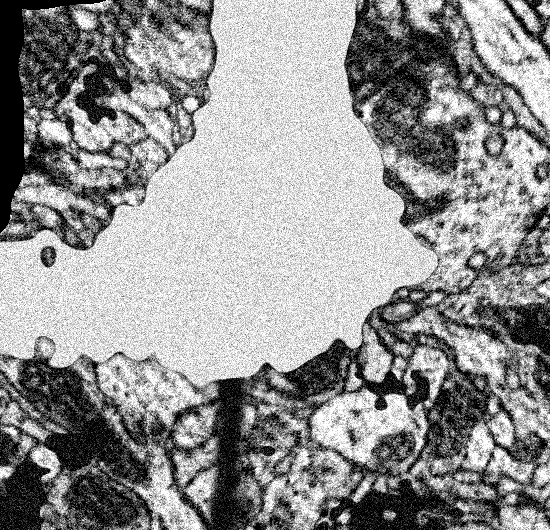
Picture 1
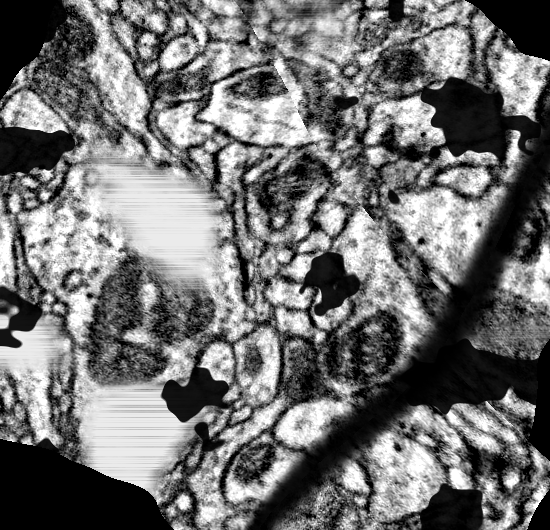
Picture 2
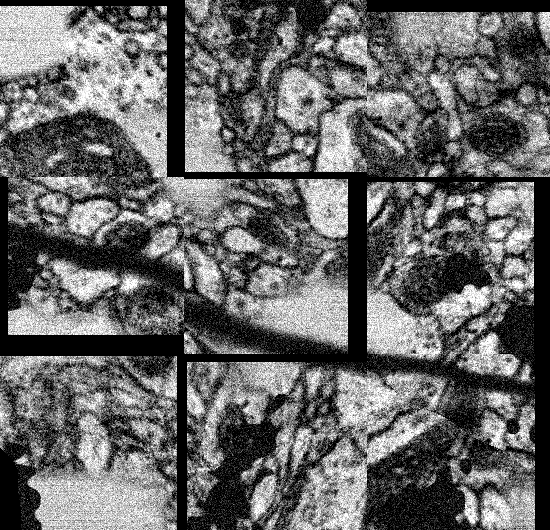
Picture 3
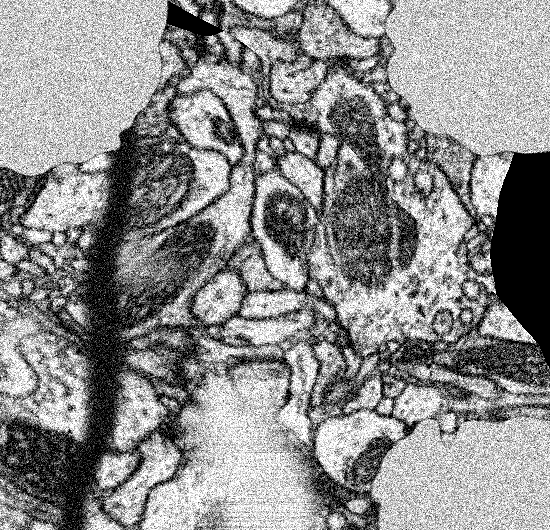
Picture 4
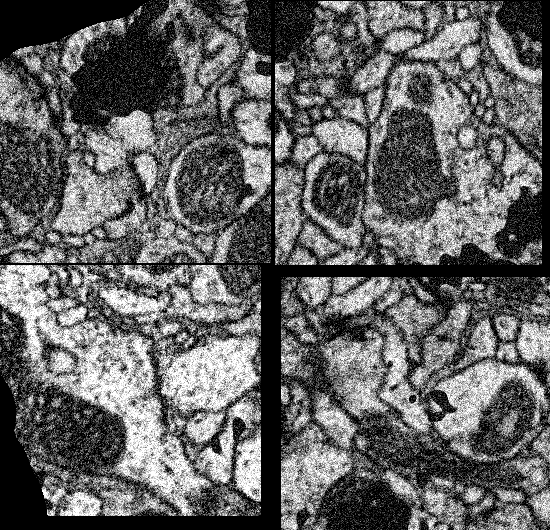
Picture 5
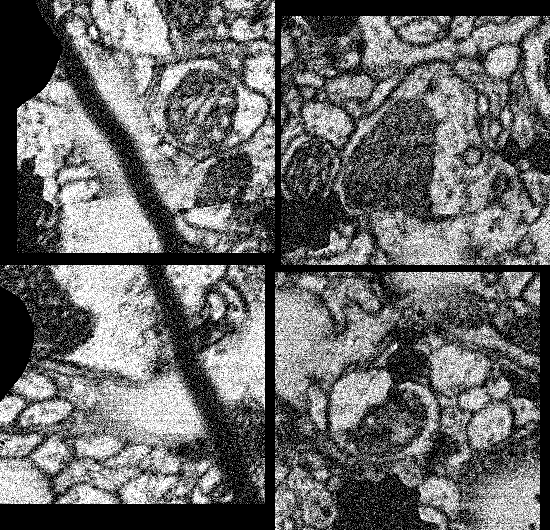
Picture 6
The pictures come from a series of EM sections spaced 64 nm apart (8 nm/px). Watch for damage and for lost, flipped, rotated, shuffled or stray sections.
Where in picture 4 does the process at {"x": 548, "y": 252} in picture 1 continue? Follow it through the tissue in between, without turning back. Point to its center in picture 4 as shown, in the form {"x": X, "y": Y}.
{"x": 483, "y": 262}

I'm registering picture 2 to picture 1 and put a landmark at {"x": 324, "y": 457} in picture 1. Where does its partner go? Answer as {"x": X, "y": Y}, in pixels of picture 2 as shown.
{"x": 310, "y": 71}

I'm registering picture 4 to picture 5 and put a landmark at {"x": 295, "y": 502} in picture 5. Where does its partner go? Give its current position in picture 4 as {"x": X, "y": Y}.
{"x": 193, "y": 511}

